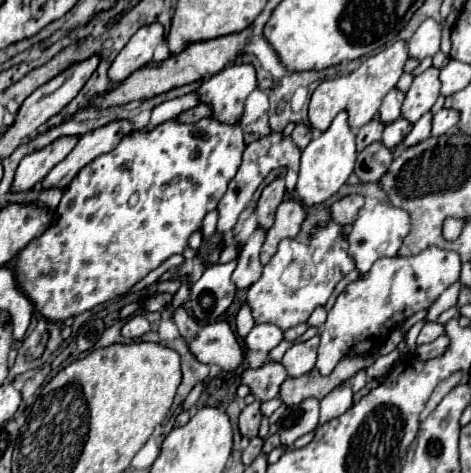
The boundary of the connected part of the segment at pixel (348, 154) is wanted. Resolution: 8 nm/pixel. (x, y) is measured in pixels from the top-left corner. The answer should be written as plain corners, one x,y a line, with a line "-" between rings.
340,111
334,117
332,125
326,131
322,131
320,137
312,139
306,145
306,149
302,151
296,195
308,207
324,203
348,181
348,177
354,171
354,161
356,161
356,135
352,133
352,129
348,125
348,113

